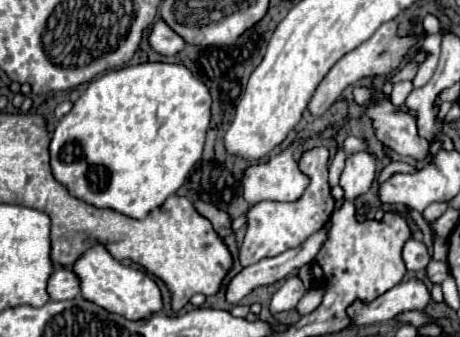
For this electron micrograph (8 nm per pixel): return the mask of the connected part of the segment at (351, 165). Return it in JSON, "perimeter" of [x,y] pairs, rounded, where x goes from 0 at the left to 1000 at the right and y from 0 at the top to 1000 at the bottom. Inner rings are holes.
{"perimeter":[[[772,454],[754,466],[754,490],[741,513],[741,561],[750,596],[772,596],[802,567],[820,525],[815,466],[807,454]]]}

